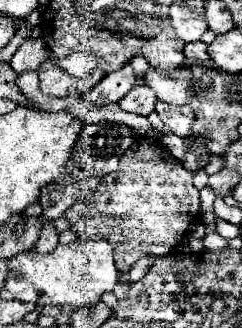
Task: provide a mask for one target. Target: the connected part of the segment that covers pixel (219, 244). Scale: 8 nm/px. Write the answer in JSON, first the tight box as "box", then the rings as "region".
{"box":[202,232,226,250],"region":[[[212,232],[212,234],[206,234],[206,238],[202,240],[204,242],[204,248],[206,250],[226,250],[226,238],[222,238],[220,234]]]}

